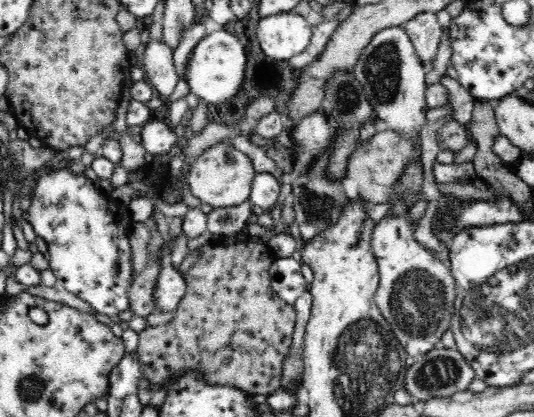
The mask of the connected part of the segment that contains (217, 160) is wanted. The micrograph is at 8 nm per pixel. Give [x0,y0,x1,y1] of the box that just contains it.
[188,143,256,209]

